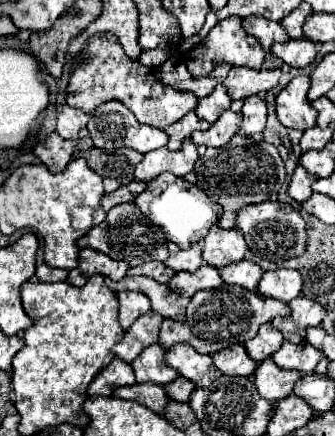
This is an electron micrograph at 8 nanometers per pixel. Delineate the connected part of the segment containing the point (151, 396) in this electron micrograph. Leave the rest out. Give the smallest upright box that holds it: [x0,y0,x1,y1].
[112,384,170,414]

